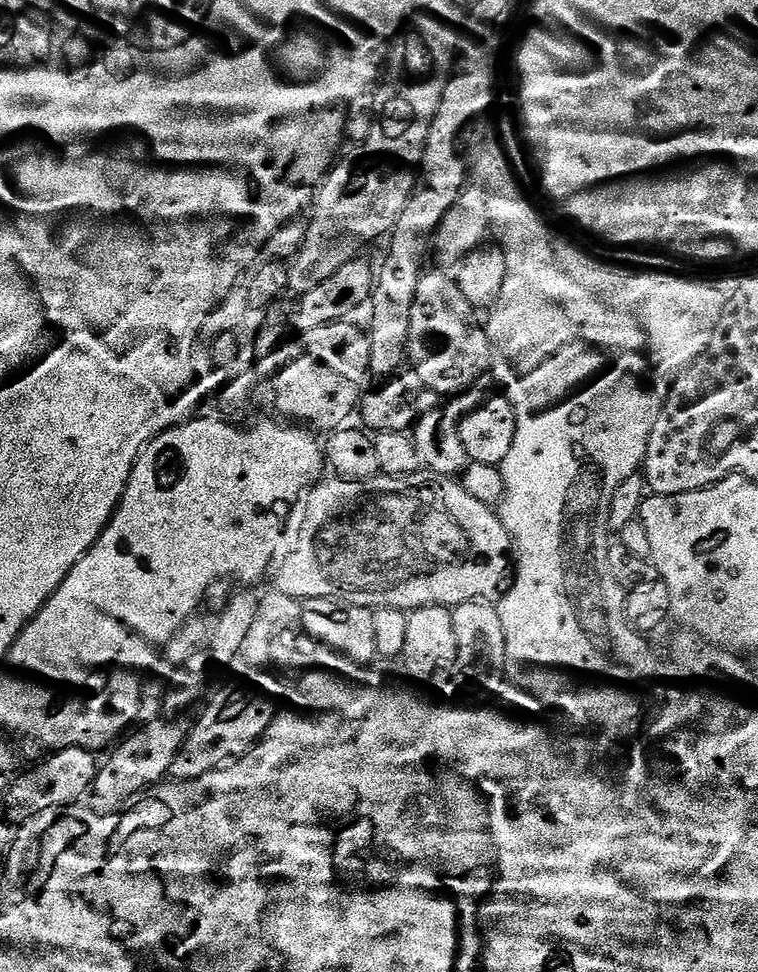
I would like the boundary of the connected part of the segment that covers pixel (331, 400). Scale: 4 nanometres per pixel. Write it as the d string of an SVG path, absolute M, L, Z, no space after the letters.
M328 323L307 329L300 340L300 353L280 373L275 373L276 408L285 421L321 428L328 434L347 425L359 409L361 396L370 381L370 336L365 329L363 332L348 323Z

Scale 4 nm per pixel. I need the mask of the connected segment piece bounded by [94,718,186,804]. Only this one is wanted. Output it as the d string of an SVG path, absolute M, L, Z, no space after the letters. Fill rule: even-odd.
M168 719L172 720L152 720L145 728L137 727L131 734L125 735L111 749L112 757L105 764L103 761L99 765L94 792L102 799L116 804L119 800L127 801L144 789L161 783L171 773L172 763L180 752L180 747L184 745L186 735L185 729L183 727L180 729L180 724L176 721L179 719Z

